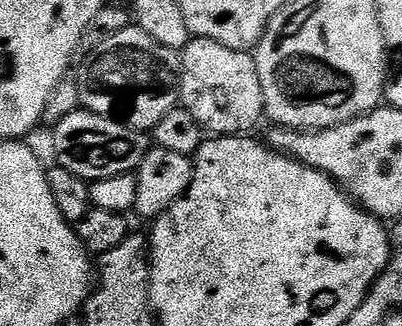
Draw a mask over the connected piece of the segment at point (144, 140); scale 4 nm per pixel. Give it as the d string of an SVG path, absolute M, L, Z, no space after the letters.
M85 109L74 111L53 128L54 155L57 166L76 173L81 179L93 181L137 172L140 161L150 152L152 139L147 132L133 131L114 119L93 115Z

